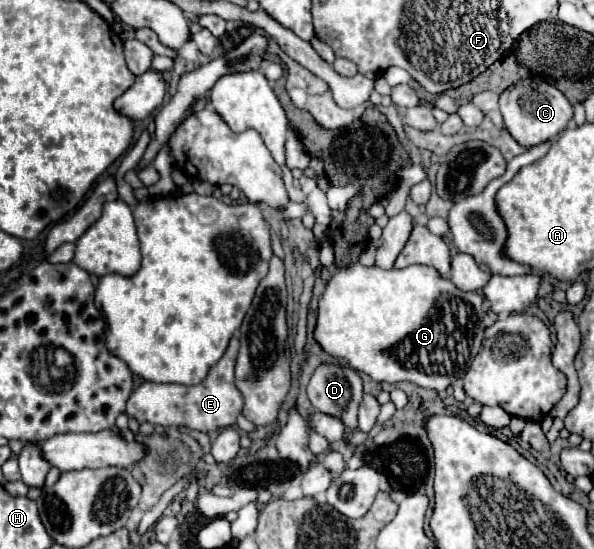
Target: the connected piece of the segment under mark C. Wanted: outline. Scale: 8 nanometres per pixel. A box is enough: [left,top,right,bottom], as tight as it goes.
[500,77,572,147]

